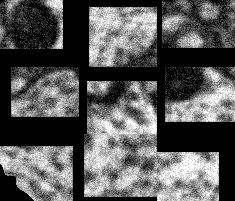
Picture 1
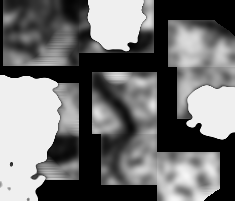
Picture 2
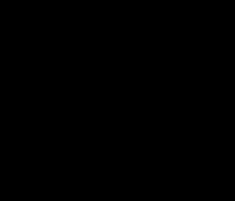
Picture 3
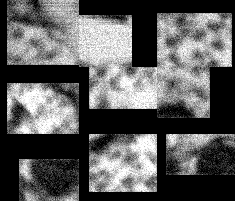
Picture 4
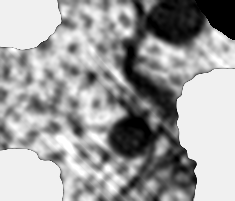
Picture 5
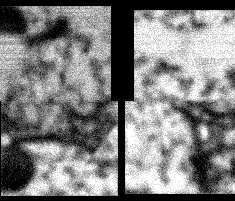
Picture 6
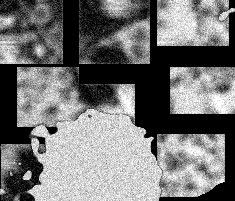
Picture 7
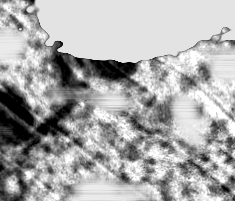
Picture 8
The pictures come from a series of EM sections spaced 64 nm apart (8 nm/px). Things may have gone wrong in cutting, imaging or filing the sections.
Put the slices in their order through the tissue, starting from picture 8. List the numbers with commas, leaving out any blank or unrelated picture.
8, 5, 1, 4, 6, 2, 7

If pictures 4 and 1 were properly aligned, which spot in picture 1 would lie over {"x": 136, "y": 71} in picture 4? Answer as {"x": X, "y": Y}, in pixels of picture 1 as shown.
{"x": 180, "y": 188}

